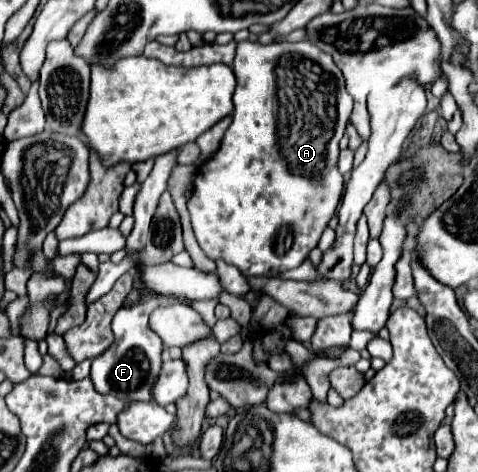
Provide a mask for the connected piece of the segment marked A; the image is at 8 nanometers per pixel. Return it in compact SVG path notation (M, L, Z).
M241 41L237 45L237 55L233 61L233 73L237 77L237 89L233 95L233 121L223 137L223 143L215 155L211 155L201 167L195 177L195 189L193 197L189 199L189 211L191 211L191 225L195 231L195 237L205 251L209 259L223 259L225 263L235 265L245 277L277 277L297 265L301 265L309 253L317 247L325 227L329 225L331 217L335 215L335 209L341 201L343 195L343 175L337 169L337 159L339 159L339 141L345 135L345 123L351 115L353 99L349 97L345 89L345 79L343 73L337 69L333 57L313 45L311 41L299 41L299 43L253 43L253 41Z

